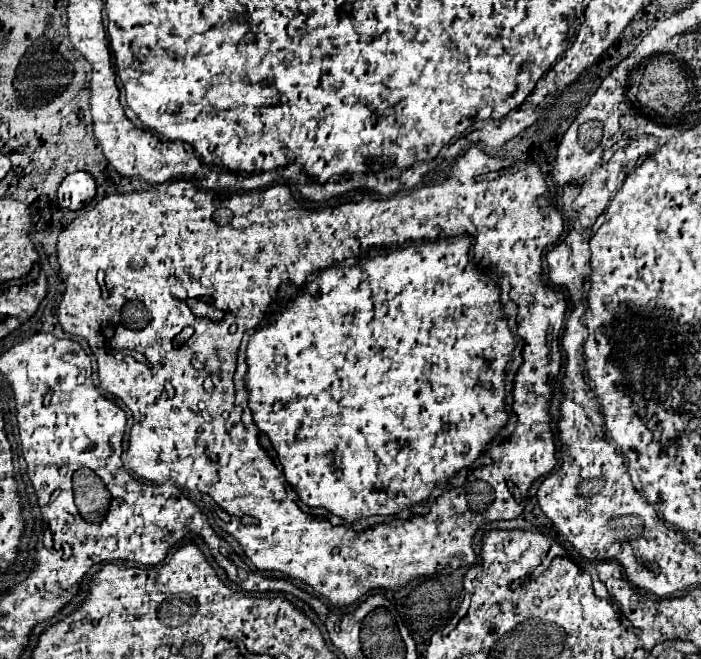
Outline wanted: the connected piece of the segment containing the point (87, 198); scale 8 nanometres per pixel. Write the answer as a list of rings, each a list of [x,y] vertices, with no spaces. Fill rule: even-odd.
[[[76,171],[64,177],[64,181],[58,187],[58,207],[64,209],[82,209],[86,207],[96,193],[96,183],[90,173]]]

